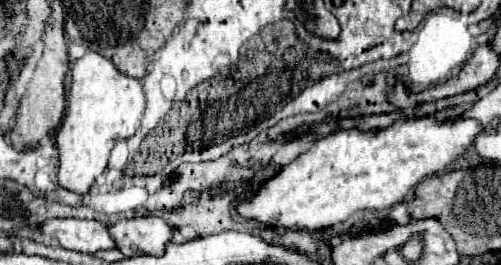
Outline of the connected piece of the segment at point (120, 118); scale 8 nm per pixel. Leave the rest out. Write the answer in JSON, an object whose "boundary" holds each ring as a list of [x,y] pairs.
{"boundary":[[[66,39],[66,45],[68,45],[68,51],[66,51],[68,53],[68,71],[64,77],[64,115],[62,125],[56,133],[56,145],[60,149],[58,185],[68,191],[74,191],[74,193],[88,193],[90,187],[94,185],[96,177],[104,173],[112,147],[118,141],[132,137],[136,133],[136,129],[140,127],[146,101],[144,101],[144,89],[142,89],[140,81],[120,73],[110,59],[106,59],[104,55],[94,53],[78,43],[70,43],[68,39]]]}

